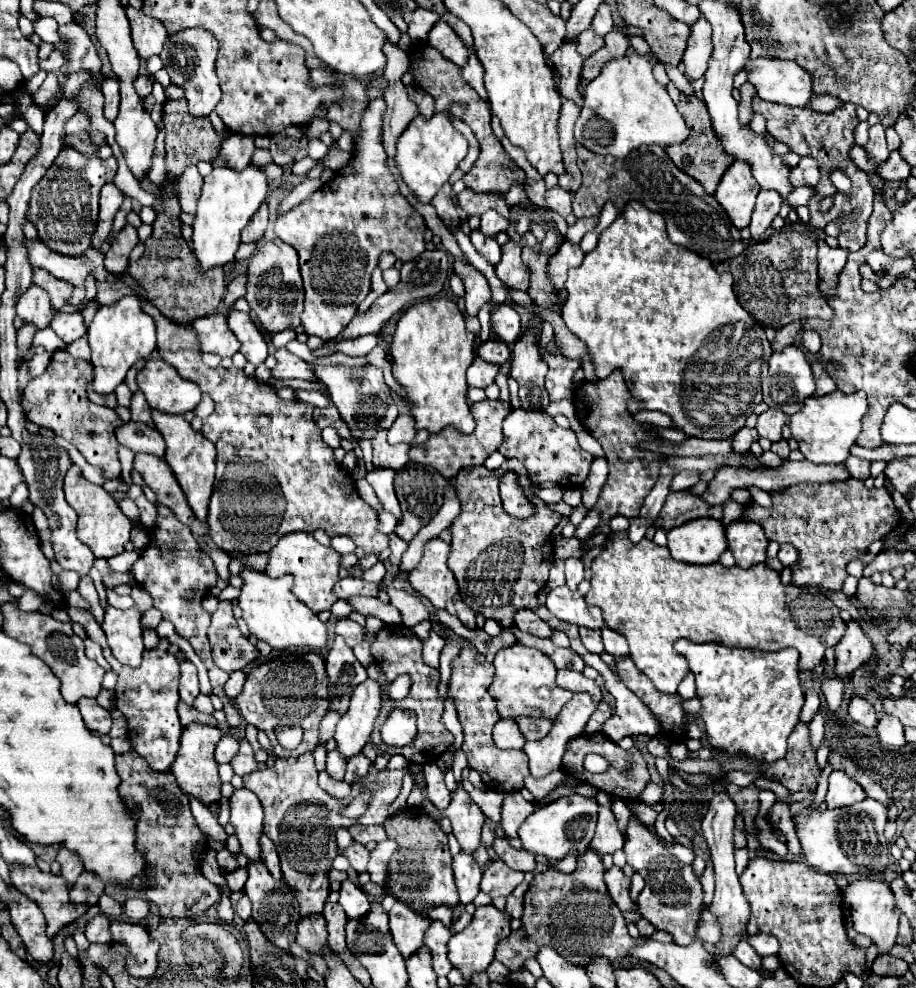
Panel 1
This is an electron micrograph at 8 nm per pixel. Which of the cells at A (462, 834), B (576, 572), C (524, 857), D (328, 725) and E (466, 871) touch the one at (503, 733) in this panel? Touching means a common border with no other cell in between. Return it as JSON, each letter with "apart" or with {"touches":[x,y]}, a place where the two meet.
{"A":"apart","B":"apart","C":"apart","D":"apart","E":"apart"}

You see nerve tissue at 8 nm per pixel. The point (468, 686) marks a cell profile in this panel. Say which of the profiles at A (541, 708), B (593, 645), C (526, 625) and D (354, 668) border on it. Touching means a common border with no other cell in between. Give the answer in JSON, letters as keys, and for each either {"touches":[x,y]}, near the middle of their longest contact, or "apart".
{"A":{"touches":[489,693]},"B":"apart","C":"apart","D":"apart"}

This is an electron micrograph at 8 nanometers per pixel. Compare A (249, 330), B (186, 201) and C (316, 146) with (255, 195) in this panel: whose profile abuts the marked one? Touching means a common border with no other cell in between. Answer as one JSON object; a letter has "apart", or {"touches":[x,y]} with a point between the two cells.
{"A":"apart","B":{"touches":[199,196]},"C":"apart"}

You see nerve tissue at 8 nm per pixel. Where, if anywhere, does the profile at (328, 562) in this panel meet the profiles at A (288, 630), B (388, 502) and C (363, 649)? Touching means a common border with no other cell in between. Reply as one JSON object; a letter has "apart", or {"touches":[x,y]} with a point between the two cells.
{"A":{"touches":[291,589]},"B":"apart","C":"apart"}

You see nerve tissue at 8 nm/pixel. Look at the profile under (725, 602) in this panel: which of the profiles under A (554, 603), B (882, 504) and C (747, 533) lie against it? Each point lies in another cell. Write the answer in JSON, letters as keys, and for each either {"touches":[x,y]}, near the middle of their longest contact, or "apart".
{"A":{"touches":[596,606]},"B":{"touches":[808,585]},"C":{"touches":[749,566]}}

